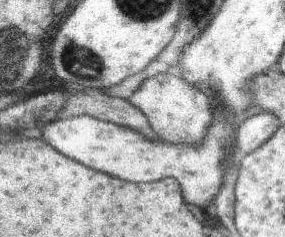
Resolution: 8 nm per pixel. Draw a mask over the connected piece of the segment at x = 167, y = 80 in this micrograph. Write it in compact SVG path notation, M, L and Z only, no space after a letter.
M171 73L158 74L142 81L139 88L128 99L149 119L149 126L159 140L169 144L191 144L199 146L211 126L212 103L196 86Z

